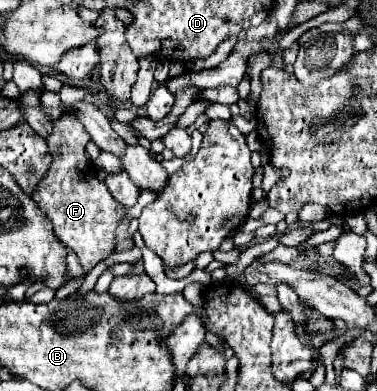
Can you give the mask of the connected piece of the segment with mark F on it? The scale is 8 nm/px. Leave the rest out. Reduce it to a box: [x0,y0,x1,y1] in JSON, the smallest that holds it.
[31,114,158,274]

